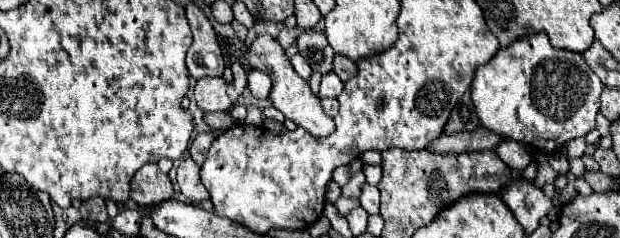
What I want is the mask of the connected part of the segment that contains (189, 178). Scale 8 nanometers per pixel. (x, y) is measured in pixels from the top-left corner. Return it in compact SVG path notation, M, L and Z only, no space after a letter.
M191 158L181 160L181 164L177 168L177 184L181 188L181 194L191 202L201 202L201 200L209 198L205 186L201 184L201 178L199 178L199 164L195 164Z

